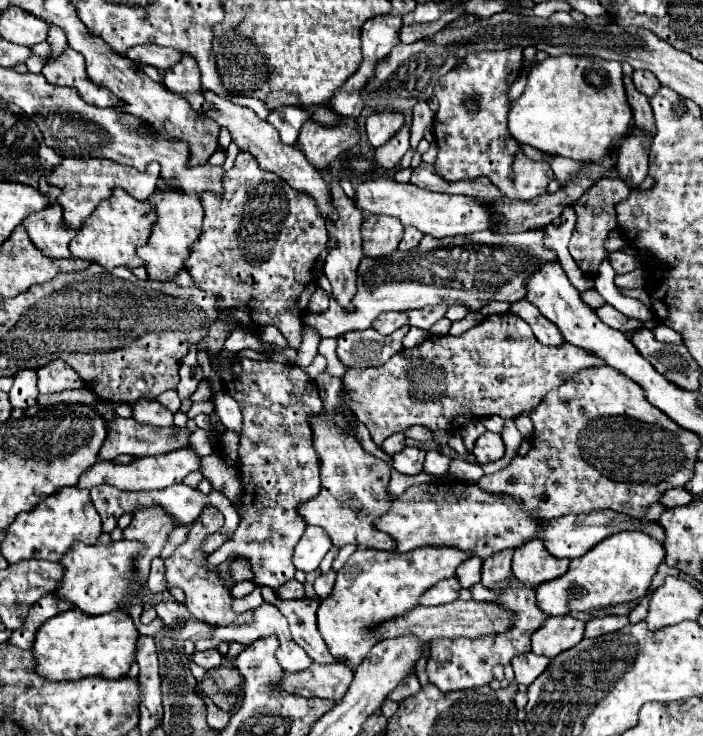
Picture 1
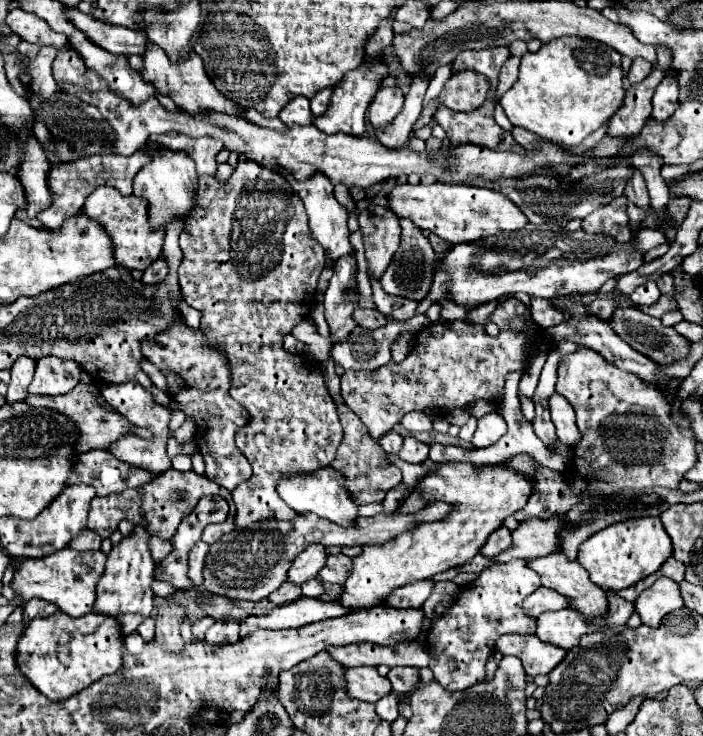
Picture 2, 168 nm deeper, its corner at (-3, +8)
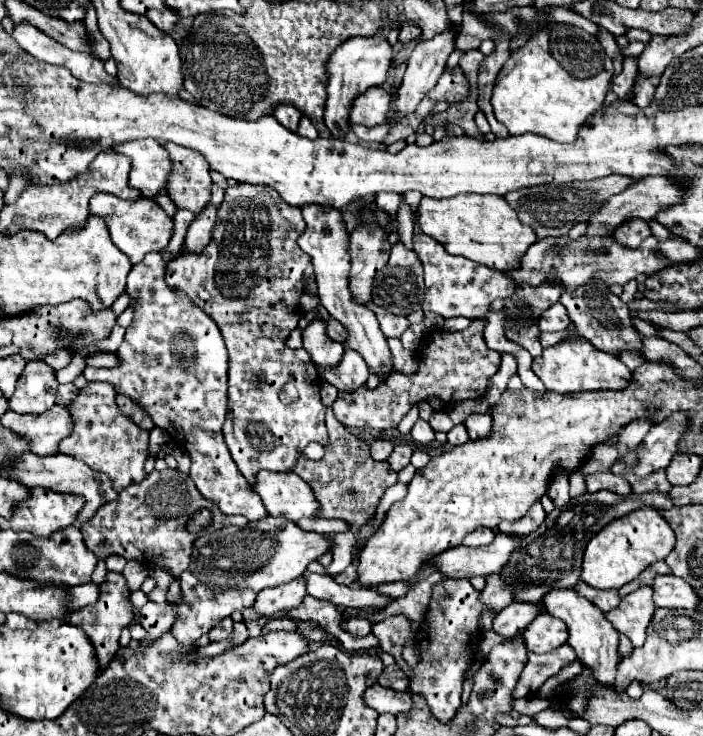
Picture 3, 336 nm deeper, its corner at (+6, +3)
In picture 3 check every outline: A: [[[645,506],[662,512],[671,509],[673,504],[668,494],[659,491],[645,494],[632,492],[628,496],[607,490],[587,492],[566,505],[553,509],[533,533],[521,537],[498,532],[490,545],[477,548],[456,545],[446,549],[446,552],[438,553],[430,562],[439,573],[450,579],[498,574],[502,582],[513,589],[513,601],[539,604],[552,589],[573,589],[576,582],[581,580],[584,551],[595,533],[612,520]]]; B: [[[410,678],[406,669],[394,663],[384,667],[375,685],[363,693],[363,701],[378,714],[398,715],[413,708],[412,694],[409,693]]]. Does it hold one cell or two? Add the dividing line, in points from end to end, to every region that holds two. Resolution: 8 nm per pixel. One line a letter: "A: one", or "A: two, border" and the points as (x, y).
A: two, border (522, 537), (501, 569), (496, 573)
B: two, border (376, 682), (387, 688), (400, 691), (406, 690), (408, 692)

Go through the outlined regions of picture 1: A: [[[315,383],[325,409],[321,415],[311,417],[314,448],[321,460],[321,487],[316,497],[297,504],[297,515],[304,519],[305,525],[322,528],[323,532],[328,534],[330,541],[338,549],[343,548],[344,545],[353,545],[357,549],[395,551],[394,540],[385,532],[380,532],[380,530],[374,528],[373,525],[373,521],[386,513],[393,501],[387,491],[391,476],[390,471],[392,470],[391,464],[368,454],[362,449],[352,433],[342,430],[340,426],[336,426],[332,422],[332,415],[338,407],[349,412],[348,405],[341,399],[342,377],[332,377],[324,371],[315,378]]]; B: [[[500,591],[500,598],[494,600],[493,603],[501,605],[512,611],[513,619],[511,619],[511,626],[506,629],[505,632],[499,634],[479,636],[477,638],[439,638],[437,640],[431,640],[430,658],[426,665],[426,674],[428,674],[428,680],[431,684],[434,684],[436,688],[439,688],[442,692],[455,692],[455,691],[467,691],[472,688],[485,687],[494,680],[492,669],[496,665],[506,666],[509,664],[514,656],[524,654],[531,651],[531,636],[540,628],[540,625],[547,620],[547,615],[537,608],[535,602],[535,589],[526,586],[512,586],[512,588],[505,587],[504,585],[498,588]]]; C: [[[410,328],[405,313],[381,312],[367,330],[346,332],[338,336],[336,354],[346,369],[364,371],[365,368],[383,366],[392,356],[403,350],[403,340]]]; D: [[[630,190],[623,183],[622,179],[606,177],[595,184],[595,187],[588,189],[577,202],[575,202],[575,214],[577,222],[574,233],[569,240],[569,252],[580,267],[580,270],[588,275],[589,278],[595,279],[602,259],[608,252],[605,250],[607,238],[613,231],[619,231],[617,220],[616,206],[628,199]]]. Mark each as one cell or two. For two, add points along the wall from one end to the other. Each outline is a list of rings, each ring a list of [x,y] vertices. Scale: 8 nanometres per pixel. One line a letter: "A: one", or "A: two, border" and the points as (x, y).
A: one
B: one
C: two, border (407, 324), (404, 323), (387, 335), (381, 334), (373, 327), (370, 327)
D: one

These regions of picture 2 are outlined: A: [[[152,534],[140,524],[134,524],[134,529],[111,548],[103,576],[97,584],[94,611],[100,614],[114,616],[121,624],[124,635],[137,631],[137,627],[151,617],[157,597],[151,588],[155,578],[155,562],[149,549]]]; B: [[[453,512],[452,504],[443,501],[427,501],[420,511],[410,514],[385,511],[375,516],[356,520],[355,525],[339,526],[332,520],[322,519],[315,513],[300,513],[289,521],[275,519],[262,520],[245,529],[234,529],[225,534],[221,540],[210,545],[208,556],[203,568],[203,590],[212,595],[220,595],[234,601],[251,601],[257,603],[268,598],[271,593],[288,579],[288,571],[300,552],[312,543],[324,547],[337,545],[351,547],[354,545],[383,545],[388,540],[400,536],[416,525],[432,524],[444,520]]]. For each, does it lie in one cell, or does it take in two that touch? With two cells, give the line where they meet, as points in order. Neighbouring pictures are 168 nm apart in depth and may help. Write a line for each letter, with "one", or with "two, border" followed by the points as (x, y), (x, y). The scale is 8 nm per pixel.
A: one
B: one

